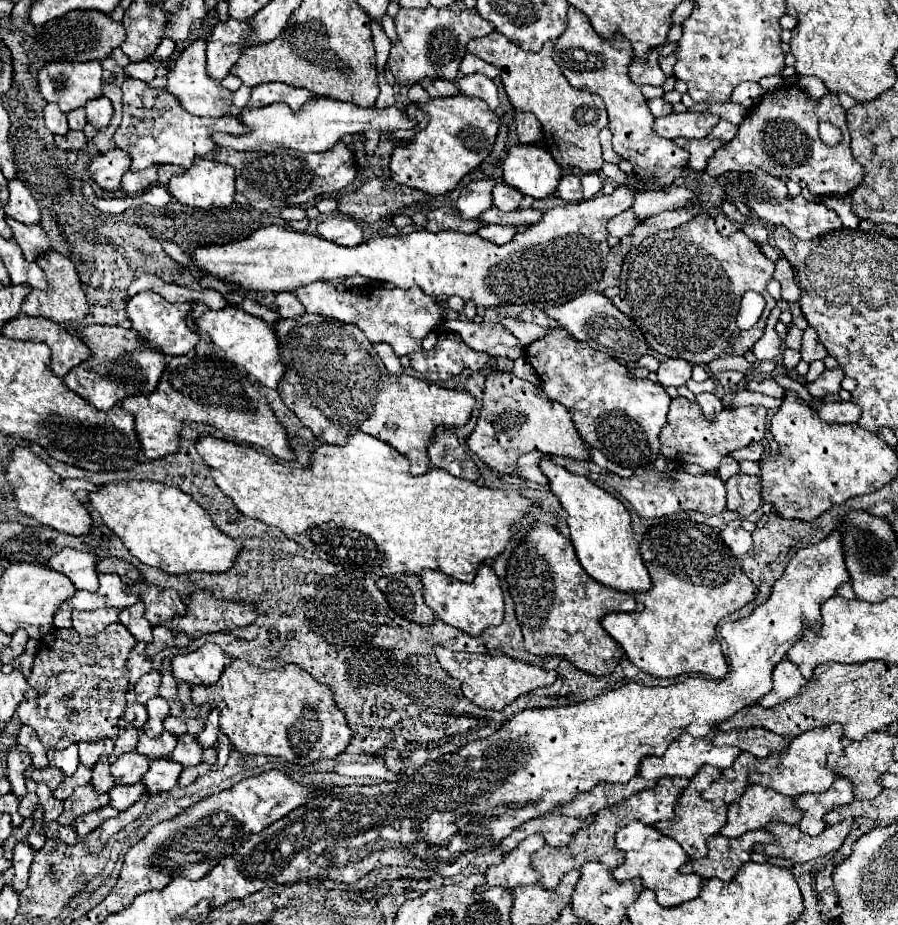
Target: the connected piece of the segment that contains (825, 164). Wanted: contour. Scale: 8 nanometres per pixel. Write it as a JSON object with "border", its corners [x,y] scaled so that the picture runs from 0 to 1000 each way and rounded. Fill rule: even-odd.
{"border":[[[874,93],[850,102],[847,110],[823,134],[821,147],[798,162],[785,186],[790,190],[803,190],[807,186],[832,186],[841,182],[850,182],[867,192],[888,190],[888,195],[894,197],[908,212],[948,208],[959,197],[961,184],[948,166],[941,119],[937,117],[934,106],[930,102],[921,102],[912,108],[905,108],[888,93]],[[914,130],[930,134],[939,143],[939,154],[934,158],[925,160],[914,154],[910,143],[910,134]]]}

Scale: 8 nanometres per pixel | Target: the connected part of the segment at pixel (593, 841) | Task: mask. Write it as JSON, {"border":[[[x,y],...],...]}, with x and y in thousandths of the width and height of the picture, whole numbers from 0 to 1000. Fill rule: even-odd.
{"border":[[[749,839],[749,841],[738,841],[734,843],[727,852],[723,854],[716,854],[714,858],[707,858],[703,863],[698,863],[696,867],[689,867],[687,871],[683,874],[676,874],[676,876],[669,876],[663,884],[660,891],[647,895],[638,906],[636,910],[629,915],[629,917],[614,917],[614,915],[605,915],[598,923],[594,923],[594,938],[602,945],[600,954],[609,960],[609,962],[618,962],[620,956],[625,954],[627,945],[631,945],[634,941],[643,938],[643,936],[649,936],[651,932],[674,932],[674,936],[678,941],[685,941],[689,934],[692,934],[692,928],[687,923],[687,917],[685,917],[685,899],[687,895],[705,889],[705,886],[712,886],[716,891],[729,891],[729,889],[736,889],[736,886],[747,886],[749,884],[749,874],[761,856],[761,852],[767,848],[767,843],[763,841],[756,841],[756,839]]]}

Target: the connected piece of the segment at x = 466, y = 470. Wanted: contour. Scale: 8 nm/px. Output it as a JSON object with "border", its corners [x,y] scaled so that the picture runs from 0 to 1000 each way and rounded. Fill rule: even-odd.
{"border":[[[487,463],[487,471],[478,480],[480,502],[496,506],[500,512],[518,519],[533,519],[533,506],[527,495],[513,484],[507,467],[502,463]]]}

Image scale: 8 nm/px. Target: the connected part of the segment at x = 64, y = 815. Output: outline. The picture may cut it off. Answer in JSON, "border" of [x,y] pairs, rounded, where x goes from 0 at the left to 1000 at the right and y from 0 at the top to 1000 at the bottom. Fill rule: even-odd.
{"border":[[[101,848],[88,850],[81,854],[81,858],[70,867],[70,878],[63,884],[68,893],[79,893],[84,884],[99,880],[108,874],[115,874],[121,869],[121,858],[108,858]]]}

